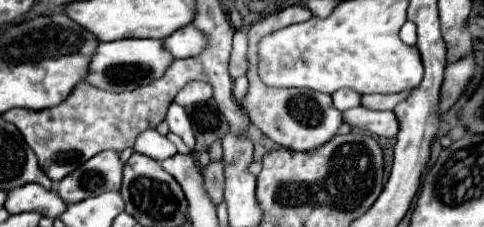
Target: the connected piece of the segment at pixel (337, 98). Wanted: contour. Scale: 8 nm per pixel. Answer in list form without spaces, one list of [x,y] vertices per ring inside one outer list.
[[[340,89],[332,95],[332,101],[334,101],[334,107],[338,111],[346,111],[346,109],[352,109],[352,107],[360,105],[360,95],[352,89]]]

